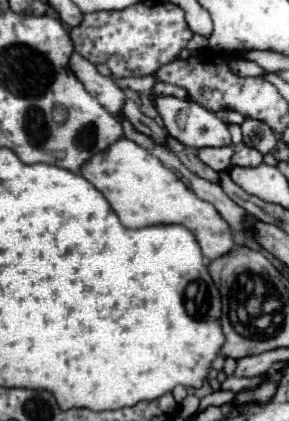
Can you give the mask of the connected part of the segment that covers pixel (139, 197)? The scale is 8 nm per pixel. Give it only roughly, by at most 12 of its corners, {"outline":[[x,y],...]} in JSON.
{"outline":[[126,137],[82,167],[128,229],[188,227],[204,257],[228,223]]}

